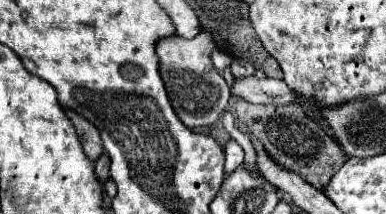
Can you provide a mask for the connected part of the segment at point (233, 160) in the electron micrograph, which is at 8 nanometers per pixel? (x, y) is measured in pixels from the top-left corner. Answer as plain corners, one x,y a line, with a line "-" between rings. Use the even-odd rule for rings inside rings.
229,139
225,145
225,173
233,173
243,163
243,149
235,139

